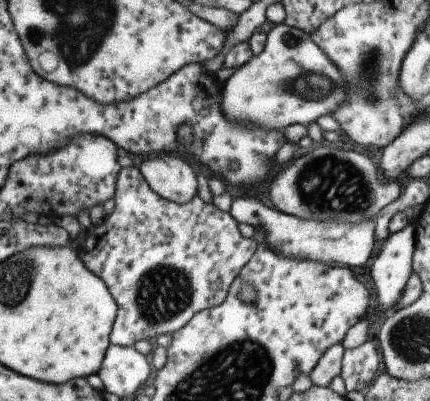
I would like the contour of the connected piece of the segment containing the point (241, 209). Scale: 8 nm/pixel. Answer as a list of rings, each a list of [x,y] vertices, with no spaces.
[[[247,194],[233,198],[228,213],[237,224],[244,223],[252,226],[259,241],[265,244],[271,252],[285,258],[353,268],[353,266],[363,266],[371,254],[374,240],[372,220],[361,220],[359,224],[301,220],[301,218],[279,212],[277,209],[268,208],[257,197]]]

